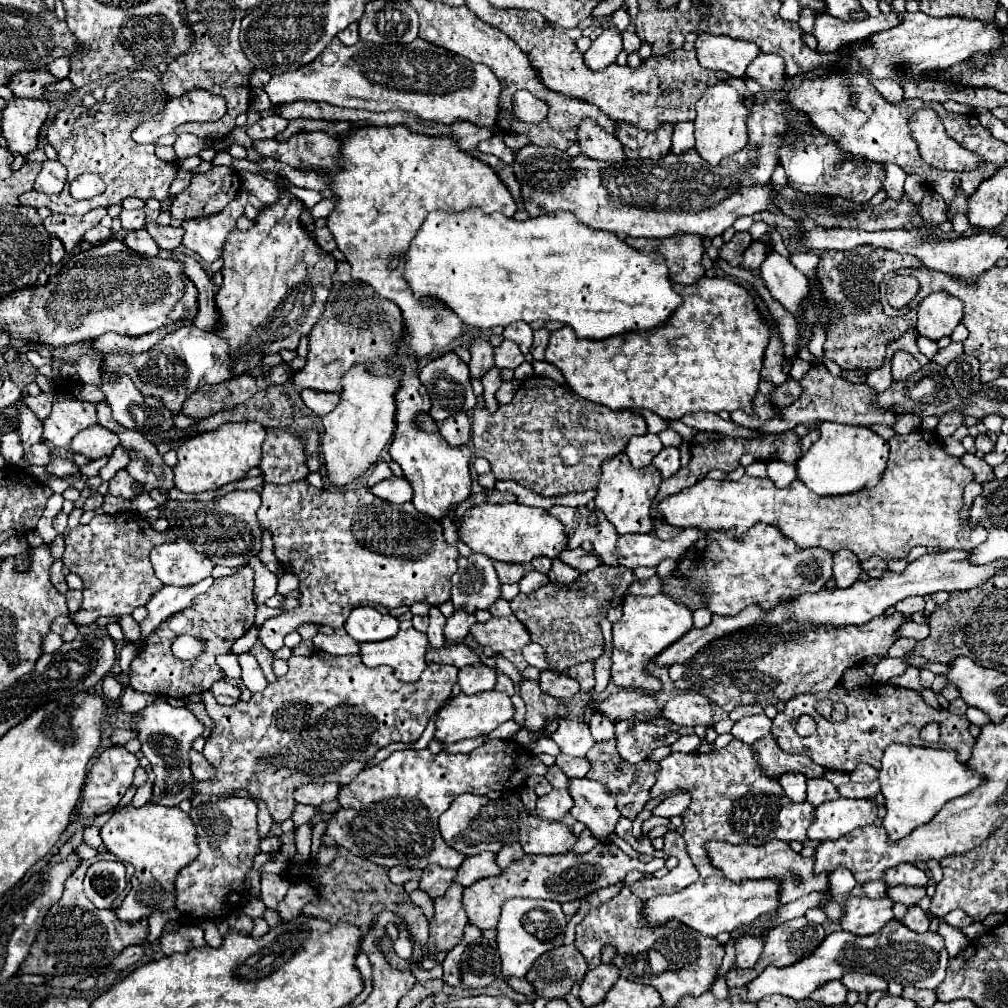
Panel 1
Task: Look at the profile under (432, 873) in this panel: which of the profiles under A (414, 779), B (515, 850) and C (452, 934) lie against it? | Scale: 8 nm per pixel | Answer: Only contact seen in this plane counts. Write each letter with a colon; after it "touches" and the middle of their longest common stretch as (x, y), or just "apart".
A: touches (439, 865)
B: apart
C: touches (445, 893)

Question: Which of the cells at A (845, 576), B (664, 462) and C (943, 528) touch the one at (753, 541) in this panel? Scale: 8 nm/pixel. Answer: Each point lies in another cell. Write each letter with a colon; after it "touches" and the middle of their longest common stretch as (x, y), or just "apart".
A: touches (832, 565)
B: apart
C: touches (774, 527)

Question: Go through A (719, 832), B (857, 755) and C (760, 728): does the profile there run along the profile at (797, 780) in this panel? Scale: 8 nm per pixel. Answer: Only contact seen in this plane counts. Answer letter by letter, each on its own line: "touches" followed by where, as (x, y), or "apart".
A: touches (787, 795)
B: apart
C: apart

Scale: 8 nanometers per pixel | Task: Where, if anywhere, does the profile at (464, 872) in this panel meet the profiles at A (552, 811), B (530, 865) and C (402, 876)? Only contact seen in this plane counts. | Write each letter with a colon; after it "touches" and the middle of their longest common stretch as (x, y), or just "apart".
A: apart
B: touches (483, 878)
C: apart

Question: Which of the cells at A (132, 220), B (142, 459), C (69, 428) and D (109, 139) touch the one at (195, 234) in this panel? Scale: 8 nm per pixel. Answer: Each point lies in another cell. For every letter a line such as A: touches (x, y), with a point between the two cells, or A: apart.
A: apart
B: apart
C: apart
D: apart

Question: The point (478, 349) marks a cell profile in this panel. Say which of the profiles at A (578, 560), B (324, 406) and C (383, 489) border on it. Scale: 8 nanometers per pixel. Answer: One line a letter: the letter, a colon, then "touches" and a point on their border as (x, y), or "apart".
A: apart
B: apart
C: apart

